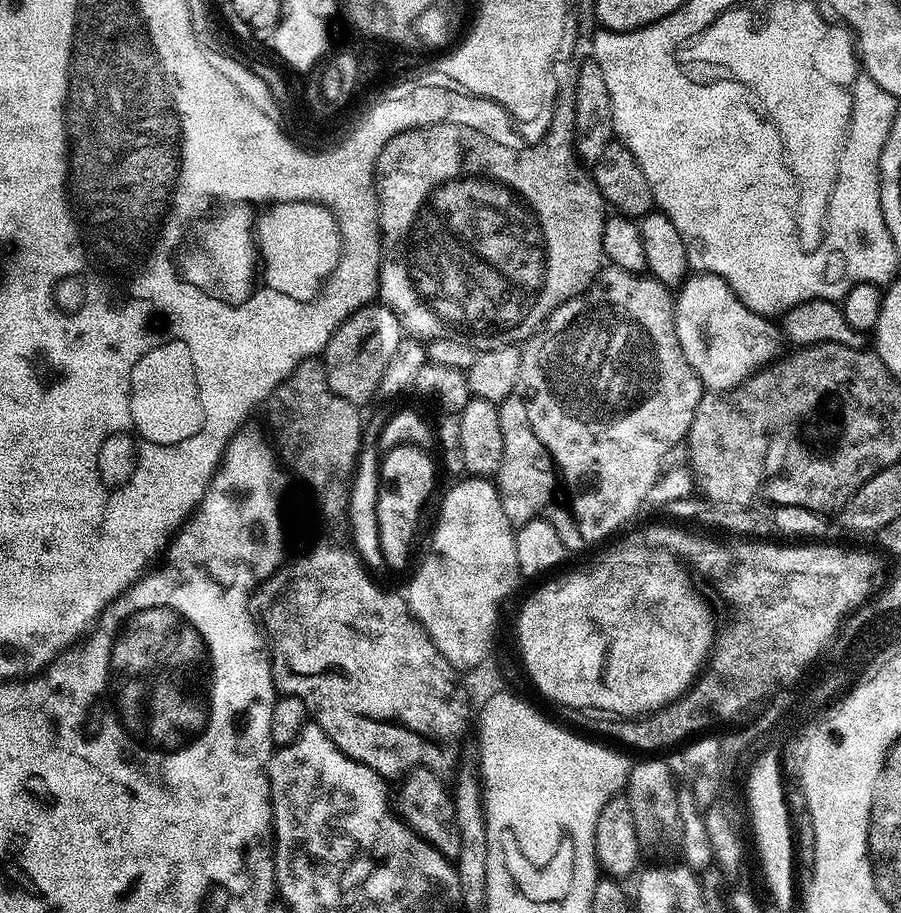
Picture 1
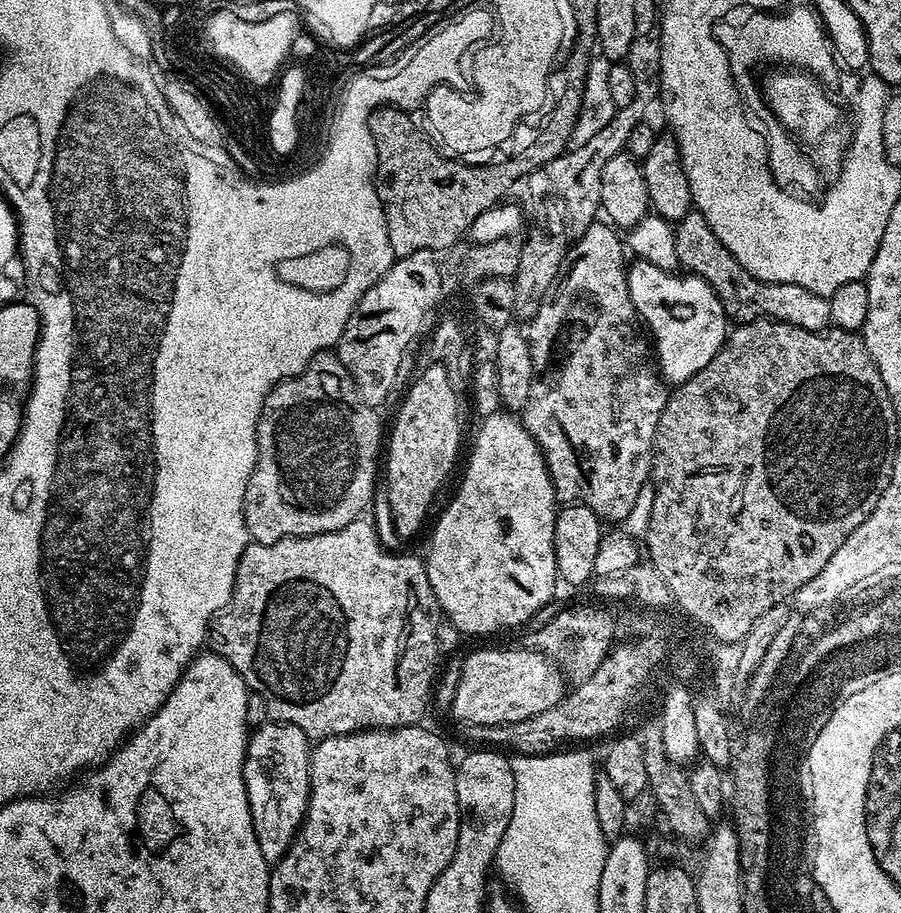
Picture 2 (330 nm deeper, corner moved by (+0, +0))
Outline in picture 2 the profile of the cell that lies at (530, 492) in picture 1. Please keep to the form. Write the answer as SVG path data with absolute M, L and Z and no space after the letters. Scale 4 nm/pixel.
M595 222L575 241L574 247L568 253L568 259L565 260L563 268L556 275L556 281L550 286L550 290L544 295L544 299L540 301L538 314L531 320L530 327L527 329L528 343L532 345L532 357L538 371L532 379L530 398L526 398L526 406L522 409L522 423L526 431L535 438L540 453L544 456L544 465L548 468L548 473L552 479L557 501L570 505L581 504L584 500L584 494L576 494L576 484L572 484L572 482L576 482L574 480L576 476L570 476L574 472L568 470L568 468L578 468L574 449L580 448L580 460L584 460L584 468L587 469L589 483L593 488L592 496L588 496L588 500L592 501L590 508L594 510L596 517L601 522L608 522L608 520L622 522L630 514L634 501L638 499L638 490L642 490L642 486L649 483L652 474L652 443L658 430L660 412L666 406L670 392L658 371L657 365L654 363L654 356L650 351L649 337L642 331L642 321L637 315L634 302L630 298L628 268L626 263L624 264L626 248L622 243L621 233L611 223L603 223Z

